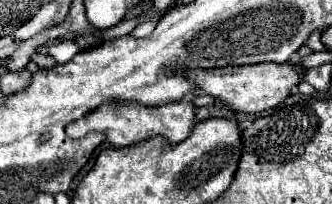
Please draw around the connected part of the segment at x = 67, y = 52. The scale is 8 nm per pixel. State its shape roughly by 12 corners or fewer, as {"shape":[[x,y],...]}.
{"shape":[[71,40],[49,47],[57,63],[66,63],[79,51]]}

